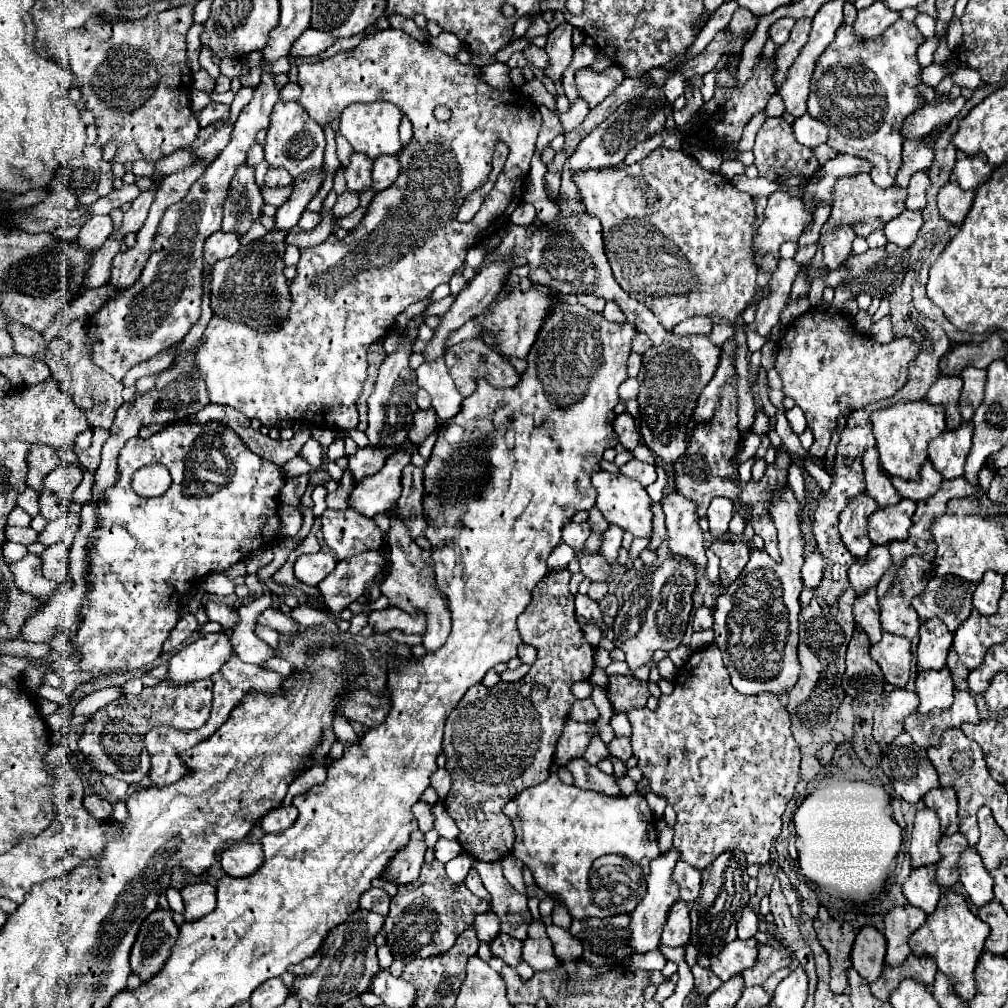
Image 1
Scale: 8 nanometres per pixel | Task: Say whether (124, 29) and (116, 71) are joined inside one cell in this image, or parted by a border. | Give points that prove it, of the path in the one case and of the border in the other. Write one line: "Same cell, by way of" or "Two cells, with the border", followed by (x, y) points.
Same cell, by way of (117, 50)

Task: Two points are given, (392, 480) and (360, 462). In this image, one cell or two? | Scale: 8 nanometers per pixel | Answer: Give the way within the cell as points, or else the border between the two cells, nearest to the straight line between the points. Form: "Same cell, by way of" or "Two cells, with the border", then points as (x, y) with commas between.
Two cells, with the border (355, 484), (359, 484), (364, 478), (370, 477), (372, 474), (377, 474), (386, 463), (386, 460), (393, 454), (393, 449)

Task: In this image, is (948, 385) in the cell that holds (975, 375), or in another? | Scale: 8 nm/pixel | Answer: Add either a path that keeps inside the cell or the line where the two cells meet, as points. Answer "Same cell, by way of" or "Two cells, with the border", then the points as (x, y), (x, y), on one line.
Two cells, with the border (961, 376), (963, 380), (963, 386), (959, 397), (959, 409), (963, 421)

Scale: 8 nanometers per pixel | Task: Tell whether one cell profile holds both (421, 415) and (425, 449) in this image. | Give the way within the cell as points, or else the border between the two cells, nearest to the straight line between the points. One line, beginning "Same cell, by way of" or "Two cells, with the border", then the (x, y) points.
Two cells, with the border (417, 447), (419, 447), (419, 445), (421, 445), (433, 432), (436, 432), (436, 429), (438, 428), (437, 420), (439, 417)

